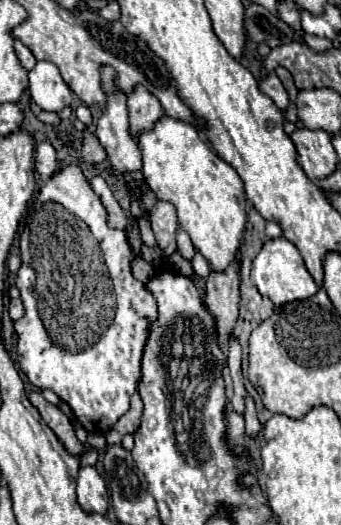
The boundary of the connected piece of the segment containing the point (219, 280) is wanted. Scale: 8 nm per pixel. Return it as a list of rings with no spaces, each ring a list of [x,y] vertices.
[[[234,263],[224,273],[210,273],[206,279],[204,303],[216,323],[216,335],[220,347],[226,347],[232,339],[238,321],[238,285],[240,265]]]

